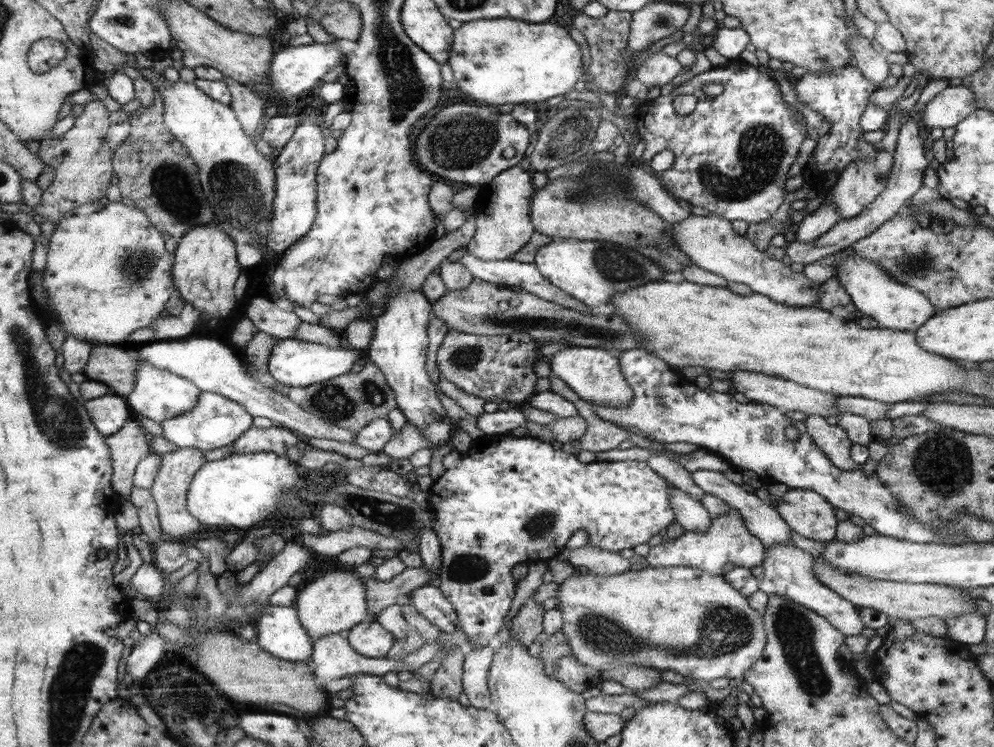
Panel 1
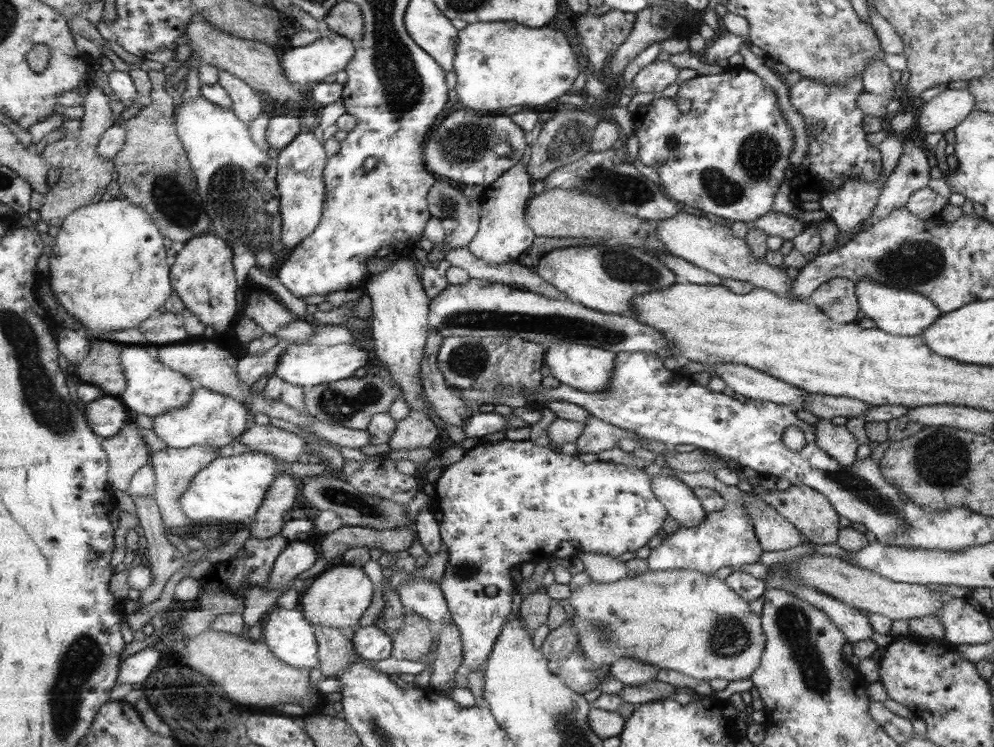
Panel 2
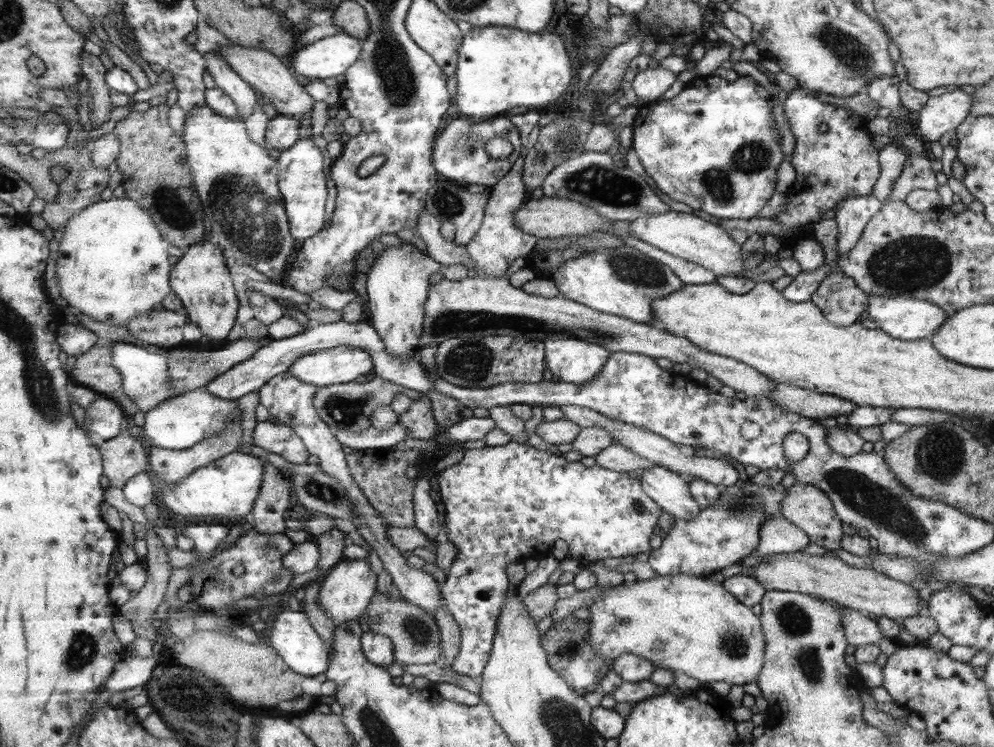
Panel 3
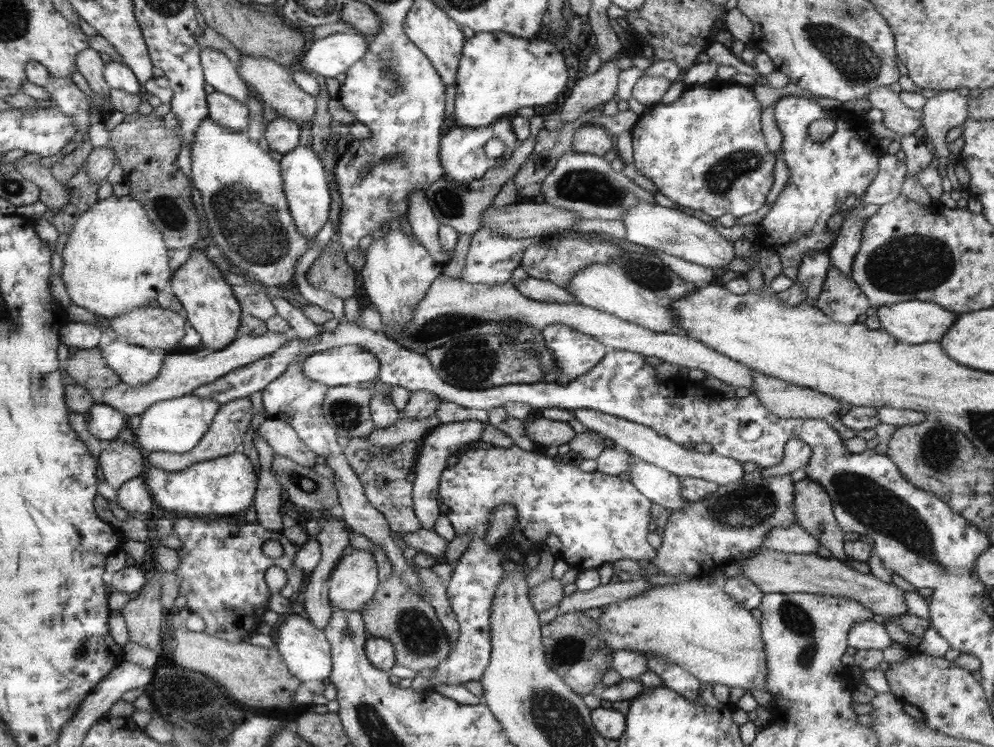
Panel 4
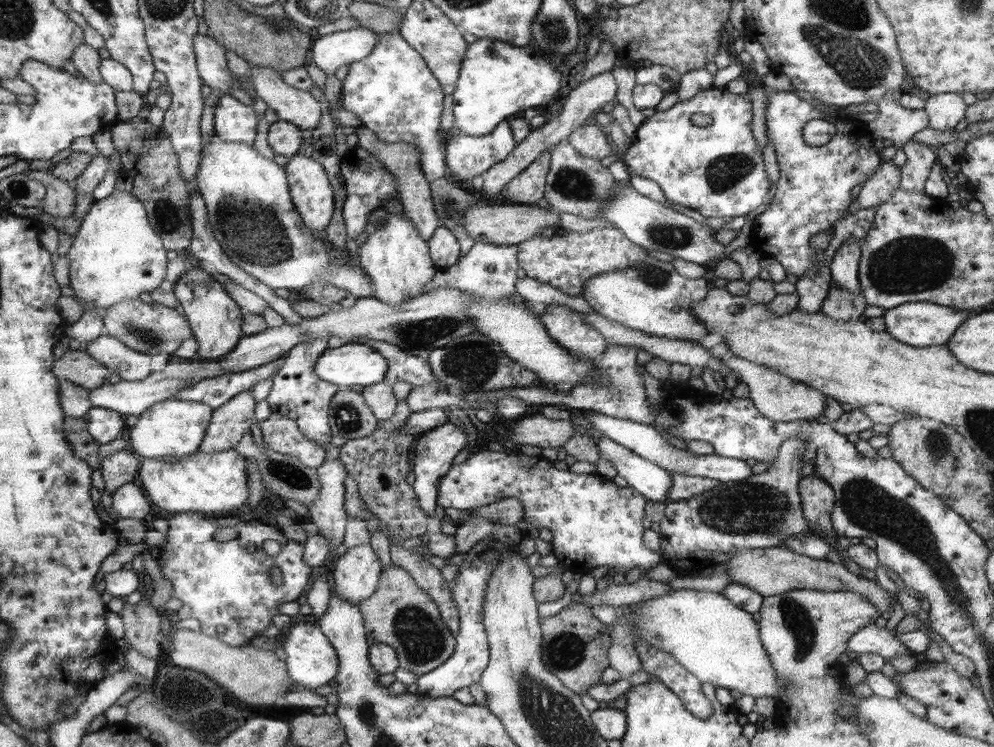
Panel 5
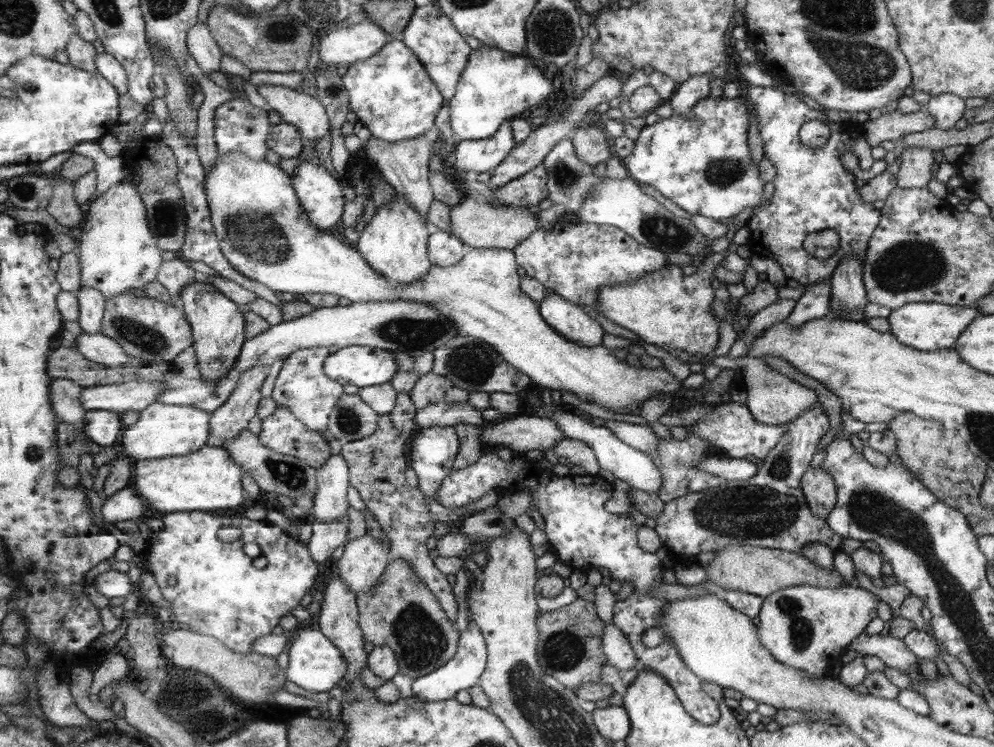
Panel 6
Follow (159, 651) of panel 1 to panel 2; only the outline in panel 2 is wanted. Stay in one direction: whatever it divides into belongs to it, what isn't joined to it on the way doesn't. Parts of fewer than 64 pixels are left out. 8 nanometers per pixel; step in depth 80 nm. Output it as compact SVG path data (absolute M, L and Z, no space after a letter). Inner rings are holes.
M154 647L144 648L130 658L126 658L122 661L121 669L118 670L118 685L130 684L140 688L138 684L148 680L158 666L158 660L160 660L160 652Z

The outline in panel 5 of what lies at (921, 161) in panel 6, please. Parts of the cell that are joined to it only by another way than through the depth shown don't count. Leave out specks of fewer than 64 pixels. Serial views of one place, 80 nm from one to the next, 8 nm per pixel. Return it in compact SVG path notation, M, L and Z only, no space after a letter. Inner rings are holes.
M909 146L904 149L906 163L900 168L900 186L914 193L924 193L926 180L937 160L935 148Z

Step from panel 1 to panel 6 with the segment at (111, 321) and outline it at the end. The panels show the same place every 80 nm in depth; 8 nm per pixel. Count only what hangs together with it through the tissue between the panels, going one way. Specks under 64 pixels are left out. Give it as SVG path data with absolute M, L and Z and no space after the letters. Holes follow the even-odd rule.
M121 184L112 187L102 197L94 198L85 206L85 224L81 226L79 246L80 287L96 289L106 300L112 300L119 294L132 293L132 290L142 288L156 281L156 273L162 262L162 251L157 242L156 233L149 225L148 208L133 184Z

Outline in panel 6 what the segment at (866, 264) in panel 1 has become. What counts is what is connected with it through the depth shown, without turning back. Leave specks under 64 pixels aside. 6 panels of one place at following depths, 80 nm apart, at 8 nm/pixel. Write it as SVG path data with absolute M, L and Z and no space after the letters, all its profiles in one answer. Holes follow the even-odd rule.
M913 302L893 310L887 317L889 332L902 344L921 351L952 349L958 336L976 318L978 308L952 306L937 302Z

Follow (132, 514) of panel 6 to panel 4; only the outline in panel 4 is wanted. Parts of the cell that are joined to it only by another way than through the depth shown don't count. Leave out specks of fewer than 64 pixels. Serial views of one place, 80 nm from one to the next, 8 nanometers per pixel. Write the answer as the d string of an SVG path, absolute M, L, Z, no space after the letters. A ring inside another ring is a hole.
M138 475L136 478L125 482L117 489L118 502L124 510L140 512L147 514L150 508L154 506L152 493L147 487L147 482L143 475Z

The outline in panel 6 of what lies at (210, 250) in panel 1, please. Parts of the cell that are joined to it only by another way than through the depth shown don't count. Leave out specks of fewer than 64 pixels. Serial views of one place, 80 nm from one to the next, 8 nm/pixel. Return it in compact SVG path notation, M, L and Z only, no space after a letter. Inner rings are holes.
M190 282L179 296L186 318L192 326L193 347L197 356L198 370L207 381L215 383L233 370L245 344L244 319L238 303L228 298L209 282Z

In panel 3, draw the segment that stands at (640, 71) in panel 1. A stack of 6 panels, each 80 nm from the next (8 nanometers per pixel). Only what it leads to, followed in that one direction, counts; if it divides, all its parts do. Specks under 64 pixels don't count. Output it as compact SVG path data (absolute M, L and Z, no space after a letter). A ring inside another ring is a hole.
M647 68L644 71L636 73L631 82L634 92L638 98L643 98L644 104L658 101L662 94L676 82L677 74L666 68Z

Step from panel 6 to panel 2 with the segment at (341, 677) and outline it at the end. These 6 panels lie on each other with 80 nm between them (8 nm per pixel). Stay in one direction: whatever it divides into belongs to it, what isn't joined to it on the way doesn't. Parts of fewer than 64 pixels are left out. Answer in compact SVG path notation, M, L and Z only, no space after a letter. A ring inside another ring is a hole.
M272 606L266 613L266 618L260 621L264 642L282 662L299 669L311 670L320 666L320 646L317 642L313 624L305 618L304 612L298 609L287 609Z

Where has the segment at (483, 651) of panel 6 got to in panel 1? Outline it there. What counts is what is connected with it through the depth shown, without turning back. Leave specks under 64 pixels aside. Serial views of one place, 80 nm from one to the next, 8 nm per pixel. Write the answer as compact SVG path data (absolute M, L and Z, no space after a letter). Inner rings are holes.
M511 434L504 435L484 435L472 440L471 447L467 452L462 453L460 466L452 469L446 469L444 474L437 478L428 490L428 500L430 508L435 513L433 529L436 530L438 540L441 546L441 567L438 574L438 586L446 595L446 598L453 604L456 611L459 630L462 630L468 636L473 650L482 650L490 643L490 640L496 636L496 632L502 627L504 616L508 616L510 604L513 604L514 588L517 588L516 582L512 580L510 570L518 564L535 563L536 561L547 562L557 556L566 548L567 540L577 530L585 530L589 534L589 544L604 550L619 553L624 548L634 548L638 544L644 544L658 535L662 528L667 528L676 520L674 506L671 505L669 498L669 488L671 482L659 475L646 461L626 460L626 461L592 461L591 463L580 462L575 454L565 452L563 449L555 450L552 444L541 441L531 436L515 437ZM489 587L491 592L484 593L483 589Z

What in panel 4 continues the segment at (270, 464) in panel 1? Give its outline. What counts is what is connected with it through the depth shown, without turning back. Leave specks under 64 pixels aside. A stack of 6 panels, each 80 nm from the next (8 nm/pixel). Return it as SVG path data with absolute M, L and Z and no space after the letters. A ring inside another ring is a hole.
M232 452L212 460L195 462L186 470L170 472L160 467L147 465L142 474L154 502L166 510L180 512L184 516L206 516L206 514L235 514L252 506L256 492L256 472L248 456Z

